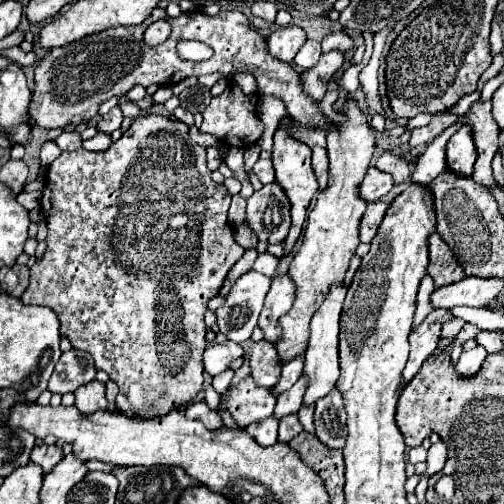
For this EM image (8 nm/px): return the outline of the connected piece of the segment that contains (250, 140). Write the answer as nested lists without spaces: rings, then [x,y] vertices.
[[[229,84],[225,88],[223,94],[213,96],[211,104],[203,110],[203,124],[201,124],[201,132],[213,134],[219,140],[231,140],[231,138],[239,138],[241,142],[229,142],[235,146],[247,146],[247,144],[255,144],[261,134],[263,134],[263,124],[257,116],[257,105],[260,97],[258,93],[253,96],[243,94],[243,90],[237,84]]]

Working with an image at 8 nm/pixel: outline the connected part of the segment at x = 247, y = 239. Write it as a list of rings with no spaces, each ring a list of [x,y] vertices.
[[[241,224],[241,226],[237,226],[235,228],[235,240],[245,248],[245,250],[249,250],[249,248],[255,248],[257,246],[257,236],[255,236],[255,232],[247,226],[247,224]]]

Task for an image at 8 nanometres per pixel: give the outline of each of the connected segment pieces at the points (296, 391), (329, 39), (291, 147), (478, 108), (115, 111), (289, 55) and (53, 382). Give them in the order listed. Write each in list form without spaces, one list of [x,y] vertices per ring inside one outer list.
[[[301,376],[291,390],[277,396],[273,416],[277,420],[281,420],[281,418],[285,418],[289,414],[297,414],[299,408],[301,408],[301,402],[303,402],[303,394],[305,394],[305,376]]]
[[[339,30],[339,32],[331,32],[327,34],[323,40],[321,40],[321,46],[323,46],[323,52],[331,52],[331,50],[339,50],[339,52],[349,52],[349,50],[355,50],[355,42],[353,38]]]
[[[279,128],[275,132],[275,144],[273,144],[273,168],[275,168],[275,182],[285,190],[289,202],[291,202],[291,230],[285,238],[285,250],[283,250],[283,256],[287,256],[295,244],[295,240],[299,238],[301,234],[301,228],[303,228],[303,222],[305,222],[305,214],[307,214],[307,206],[313,198],[313,194],[319,190],[319,184],[317,184],[317,178],[313,174],[313,168],[311,168],[311,148],[299,140],[293,140],[289,136],[289,130],[285,128]]]
[[[477,100],[469,108],[463,120],[465,126],[471,128],[471,136],[477,148],[477,162],[475,162],[475,172],[473,180],[485,188],[493,188],[493,172],[491,172],[491,160],[495,152],[499,150],[497,138],[499,138],[499,128],[497,122],[491,116],[491,100]]]
[[[115,106],[115,108],[111,108],[105,116],[101,116],[99,120],[97,120],[97,124],[95,124],[95,128],[99,130],[99,132],[105,132],[105,134],[111,134],[113,130],[117,130],[117,128],[121,128],[121,122],[123,122],[123,114],[121,114],[121,110],[119,110],[119,106]]]
[[[287,26],[271,32],[267,38],[267,48],[277,60],[291,64],[305,40],[305,32],[299,26]]]
[[[81,350],[63,352],[51,374],[49,390],[61,396],[67,392],[75,392],[79,386],[89,384],[95,378],[95,372],[97,370],[93,358],[87,352]]]

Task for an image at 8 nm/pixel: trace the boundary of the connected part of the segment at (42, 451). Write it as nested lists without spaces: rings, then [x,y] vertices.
[[[39,444],[31,452],[31,462],[39,464],[45,474],[49,474],[55,468],[55,464],[61,462],[61,458],[63,458],[63,448],[57,444],[51,444],[51,446]]]

